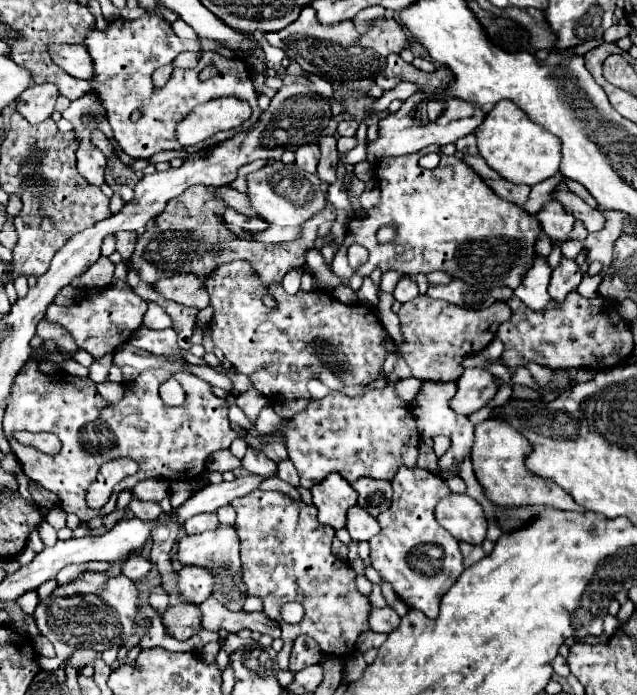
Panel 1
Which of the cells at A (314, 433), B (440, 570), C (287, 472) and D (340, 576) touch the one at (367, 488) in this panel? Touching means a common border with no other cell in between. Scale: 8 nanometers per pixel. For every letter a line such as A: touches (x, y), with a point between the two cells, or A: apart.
A: touches (373, 478)
B: touches (390, 502)
C: apart
D: apart

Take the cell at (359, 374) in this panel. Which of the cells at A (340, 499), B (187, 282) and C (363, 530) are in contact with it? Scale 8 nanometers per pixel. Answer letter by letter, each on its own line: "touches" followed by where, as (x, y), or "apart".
A: apart
B: touches (206, 290)
C: apart

